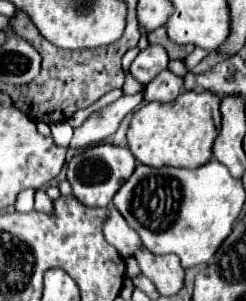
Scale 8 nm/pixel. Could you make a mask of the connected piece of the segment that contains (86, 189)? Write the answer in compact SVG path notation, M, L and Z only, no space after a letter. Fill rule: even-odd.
M95 145L85 149L83 153L75 155L67 163L67 179L73 187L75 197L85 207L109 207L115 191L125 183L127 177L135 171L135 157L129 147L115 147L115 145Z

